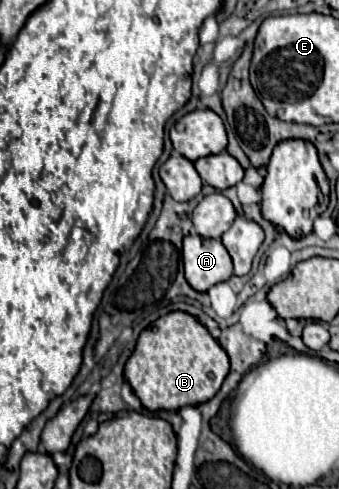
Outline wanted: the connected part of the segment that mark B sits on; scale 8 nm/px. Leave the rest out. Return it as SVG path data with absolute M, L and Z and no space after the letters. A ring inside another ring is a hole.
M168 312L140 332L134 352L126 362L124 376L148 410L178 410L214 398L230 370L228 354L210 336L208 328L188 312Z

